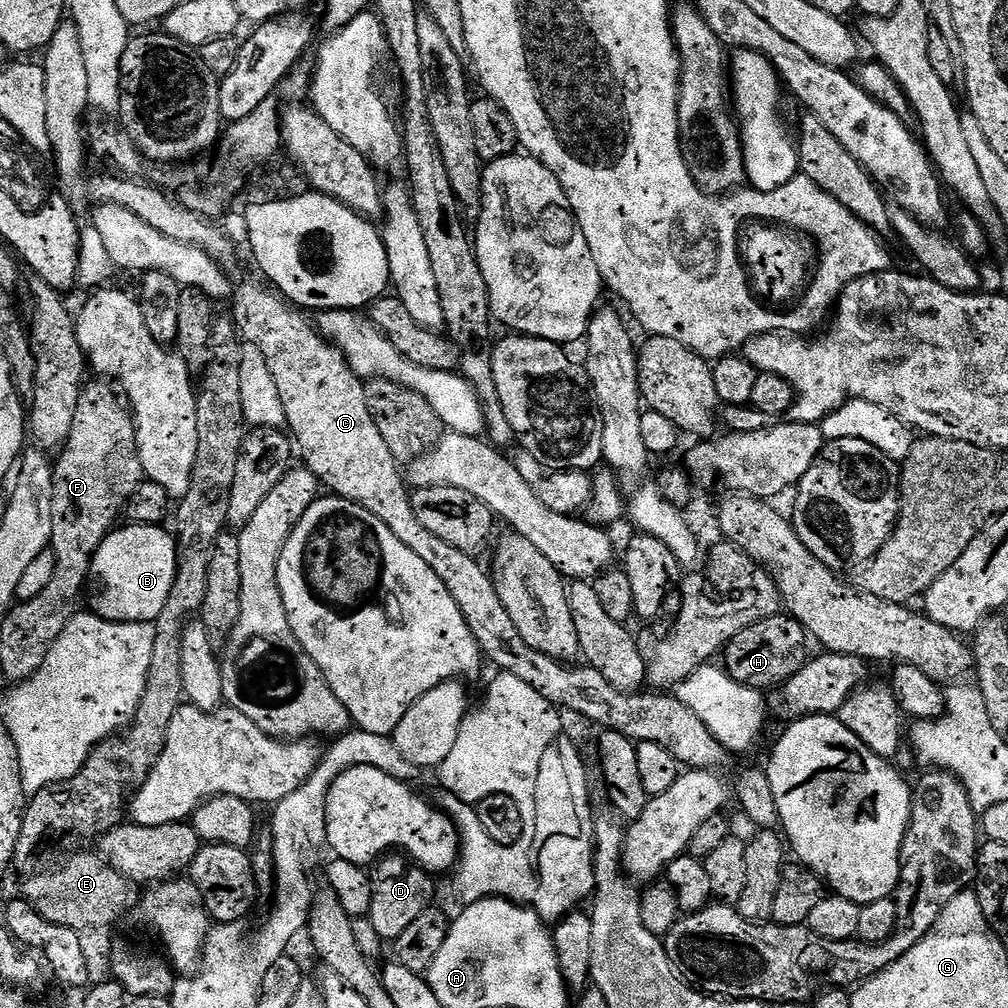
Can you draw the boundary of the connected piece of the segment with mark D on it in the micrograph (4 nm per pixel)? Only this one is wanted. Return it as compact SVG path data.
M404 854L385 855L375 868L376 872L371 873L373 902L367 917L384 942L394 942L414 923L414 918L422 914L422 910L433 907L432 895L436 888L432 885L433 877Z

